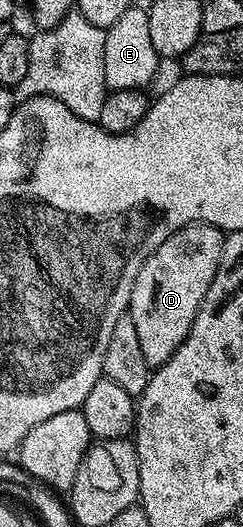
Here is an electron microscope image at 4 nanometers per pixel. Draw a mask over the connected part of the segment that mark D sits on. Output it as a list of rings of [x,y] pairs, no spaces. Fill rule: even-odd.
[[[189,224],[180,228],[163,246],[159,246],[143,262],[139,274],[135,278],[135,286],[131,290],[127,314],[131,322],[135,322],[135,330],[143,350],[143,358],[147,358],[150,369],[160,368],[179,350],[181,343],[191,330],[191,322],[195,322],[195,314],[199,314],[199,306],[203,306],[203,298],[207,298],[207,290],[215,278],[215,270],[221,261],[226,233],[210,224]]]

